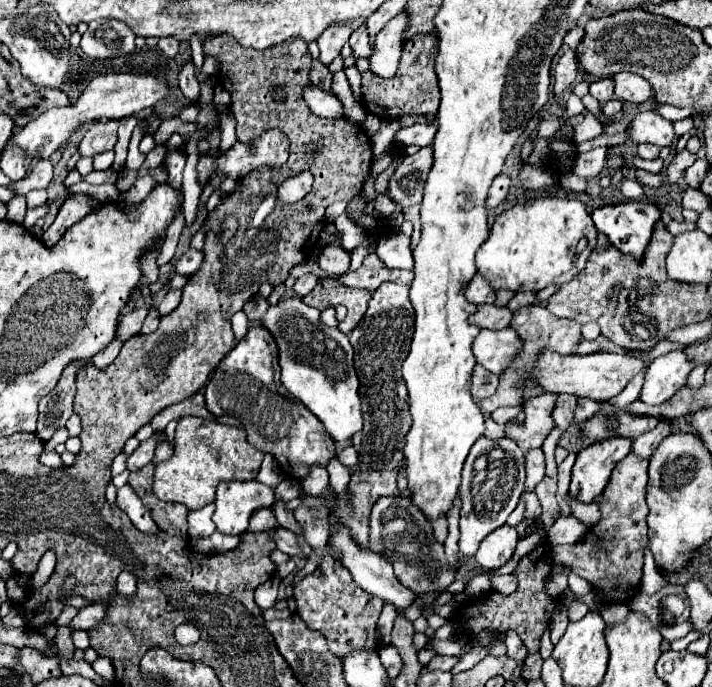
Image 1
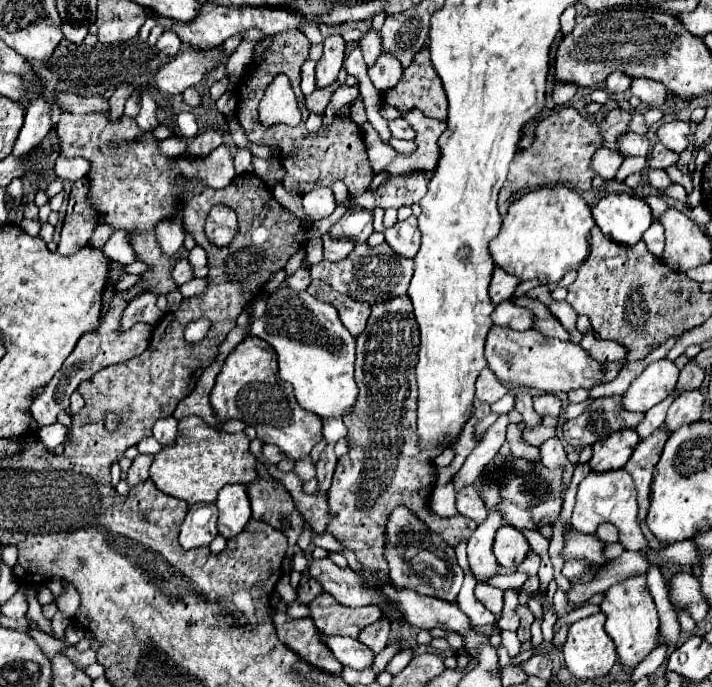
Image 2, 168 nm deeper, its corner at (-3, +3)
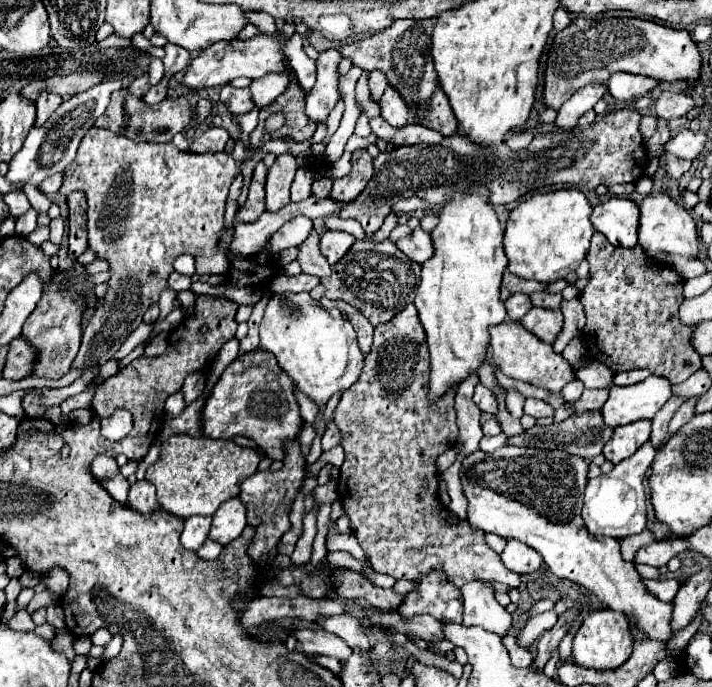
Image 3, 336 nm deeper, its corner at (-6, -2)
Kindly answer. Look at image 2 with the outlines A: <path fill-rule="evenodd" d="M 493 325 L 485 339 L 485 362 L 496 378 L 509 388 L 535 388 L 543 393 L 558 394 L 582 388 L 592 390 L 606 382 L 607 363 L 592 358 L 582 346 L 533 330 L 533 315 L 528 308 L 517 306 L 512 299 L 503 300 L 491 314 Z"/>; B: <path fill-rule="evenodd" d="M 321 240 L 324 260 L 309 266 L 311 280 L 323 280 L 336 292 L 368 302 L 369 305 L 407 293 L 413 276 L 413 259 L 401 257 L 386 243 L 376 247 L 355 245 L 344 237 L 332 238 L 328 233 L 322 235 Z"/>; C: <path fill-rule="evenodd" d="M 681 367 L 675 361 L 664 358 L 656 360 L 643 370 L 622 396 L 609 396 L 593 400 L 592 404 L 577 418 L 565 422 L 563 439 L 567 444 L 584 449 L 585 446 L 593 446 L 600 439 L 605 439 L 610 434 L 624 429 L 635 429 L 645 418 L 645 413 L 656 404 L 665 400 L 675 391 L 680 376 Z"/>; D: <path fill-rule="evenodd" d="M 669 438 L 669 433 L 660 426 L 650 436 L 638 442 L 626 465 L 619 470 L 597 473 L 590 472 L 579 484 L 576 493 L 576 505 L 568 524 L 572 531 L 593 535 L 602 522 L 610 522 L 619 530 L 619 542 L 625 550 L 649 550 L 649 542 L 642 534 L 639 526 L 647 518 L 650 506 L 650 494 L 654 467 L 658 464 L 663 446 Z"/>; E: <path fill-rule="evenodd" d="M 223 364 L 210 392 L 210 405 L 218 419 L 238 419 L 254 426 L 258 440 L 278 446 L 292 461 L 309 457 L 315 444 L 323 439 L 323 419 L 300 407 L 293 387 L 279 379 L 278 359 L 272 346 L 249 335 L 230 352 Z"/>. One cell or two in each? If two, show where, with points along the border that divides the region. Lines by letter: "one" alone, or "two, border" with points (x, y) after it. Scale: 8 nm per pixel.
A: two, border (493, 325), (501, 325), (519, 330), (531, 329)
B: two, border (355, 245), (353, 250), (342, 260), (324, 260)
C: two, border (622, 396), (621, 403), (626, 409), (645, 412)
D: two, border (622, 469), (629, 475), (634, 485), (637, 504), (636, 523), (638, 525)
E: one

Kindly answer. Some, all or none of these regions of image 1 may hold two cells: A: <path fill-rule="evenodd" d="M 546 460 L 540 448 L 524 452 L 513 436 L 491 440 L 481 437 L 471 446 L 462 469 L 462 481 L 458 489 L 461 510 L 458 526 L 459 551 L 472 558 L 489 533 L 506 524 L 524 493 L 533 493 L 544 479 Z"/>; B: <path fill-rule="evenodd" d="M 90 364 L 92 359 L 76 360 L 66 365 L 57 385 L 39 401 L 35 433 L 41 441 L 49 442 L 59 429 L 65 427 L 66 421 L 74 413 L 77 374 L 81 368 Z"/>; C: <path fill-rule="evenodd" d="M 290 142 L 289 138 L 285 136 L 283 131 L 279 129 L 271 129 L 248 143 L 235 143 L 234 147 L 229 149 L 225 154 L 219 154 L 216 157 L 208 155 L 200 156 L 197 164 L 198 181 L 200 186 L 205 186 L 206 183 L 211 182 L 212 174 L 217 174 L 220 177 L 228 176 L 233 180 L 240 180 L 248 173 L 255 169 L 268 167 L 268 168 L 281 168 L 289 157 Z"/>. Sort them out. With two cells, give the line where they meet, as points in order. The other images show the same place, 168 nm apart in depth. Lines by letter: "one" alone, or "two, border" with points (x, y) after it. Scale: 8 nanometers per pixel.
A: two, border (524, 452), (525, 478), (522, 493)
B: one
C: one

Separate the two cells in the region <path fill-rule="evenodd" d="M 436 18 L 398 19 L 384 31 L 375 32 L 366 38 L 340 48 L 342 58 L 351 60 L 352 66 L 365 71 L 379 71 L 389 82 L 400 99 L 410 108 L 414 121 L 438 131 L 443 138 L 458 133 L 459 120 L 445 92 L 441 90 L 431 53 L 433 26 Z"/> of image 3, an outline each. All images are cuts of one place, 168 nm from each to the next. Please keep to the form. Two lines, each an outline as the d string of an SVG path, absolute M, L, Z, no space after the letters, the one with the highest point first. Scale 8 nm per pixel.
M436 18L398 19L384 31L340 48L342 58L351 60L352 66L365 71L379 71L389 82L407 108L428 107L433 92L440 88L437 71L431 53L433 26Z
M441 88L433 92L428 107L410 108L410 112L414 121L438 131L443 138L458 133L459 120L455 117L448 97Z

